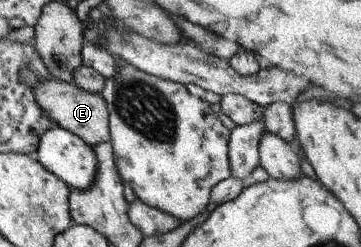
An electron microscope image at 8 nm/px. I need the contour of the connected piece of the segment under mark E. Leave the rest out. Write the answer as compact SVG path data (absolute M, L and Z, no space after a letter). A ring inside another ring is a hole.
M52 78L37 84L32 93L37 106L60 128L79 136L79 140L91 147L101 142L109 142L109 112L100 93L84 92L75 84Z

